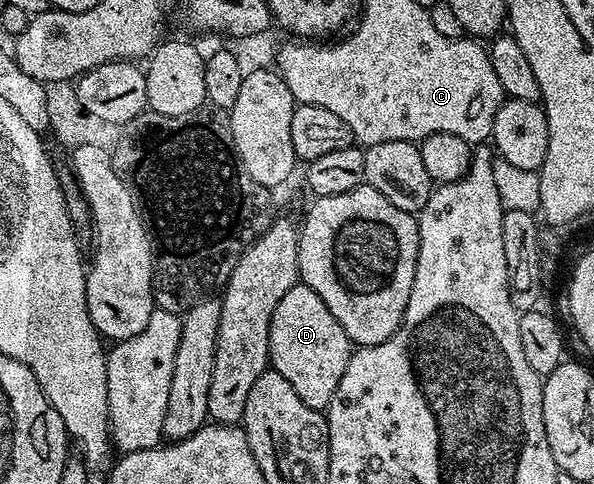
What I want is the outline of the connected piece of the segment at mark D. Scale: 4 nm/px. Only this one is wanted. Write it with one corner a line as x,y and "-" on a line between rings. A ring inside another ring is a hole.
297,284
278,300
278,308
274,308
274,316
270,320
270,340
268,341
268,356
271,369
277,370
286,380
290,380
290,388
298,392
298,397
310,408
327,411
330,400
334,400
334,392
338,392
338,384
342,384
342,372
346,372
346,364
350,360
354,343
346,336
342,324
334,320
334,312
322,304
322,296
309,286

